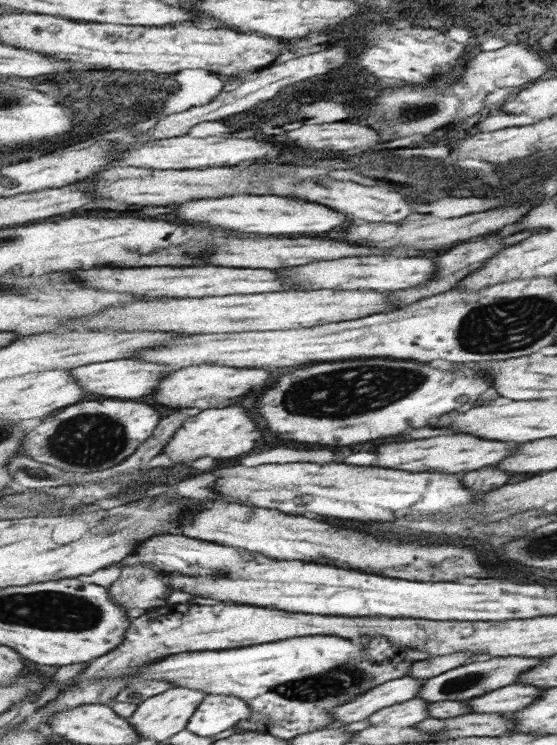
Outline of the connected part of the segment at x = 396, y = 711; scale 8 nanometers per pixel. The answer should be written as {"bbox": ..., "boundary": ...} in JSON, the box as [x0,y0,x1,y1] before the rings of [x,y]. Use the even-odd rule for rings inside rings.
{"bbox":[367,697,429,727],"boundary":[[[417,697],[393,706],[387,706],[387,708],[379,710],[379,712],[371,714],[367,720],[369,720],[371,727],[384,724],[414,726],[419,725],[429,717],[429,701]]]}

